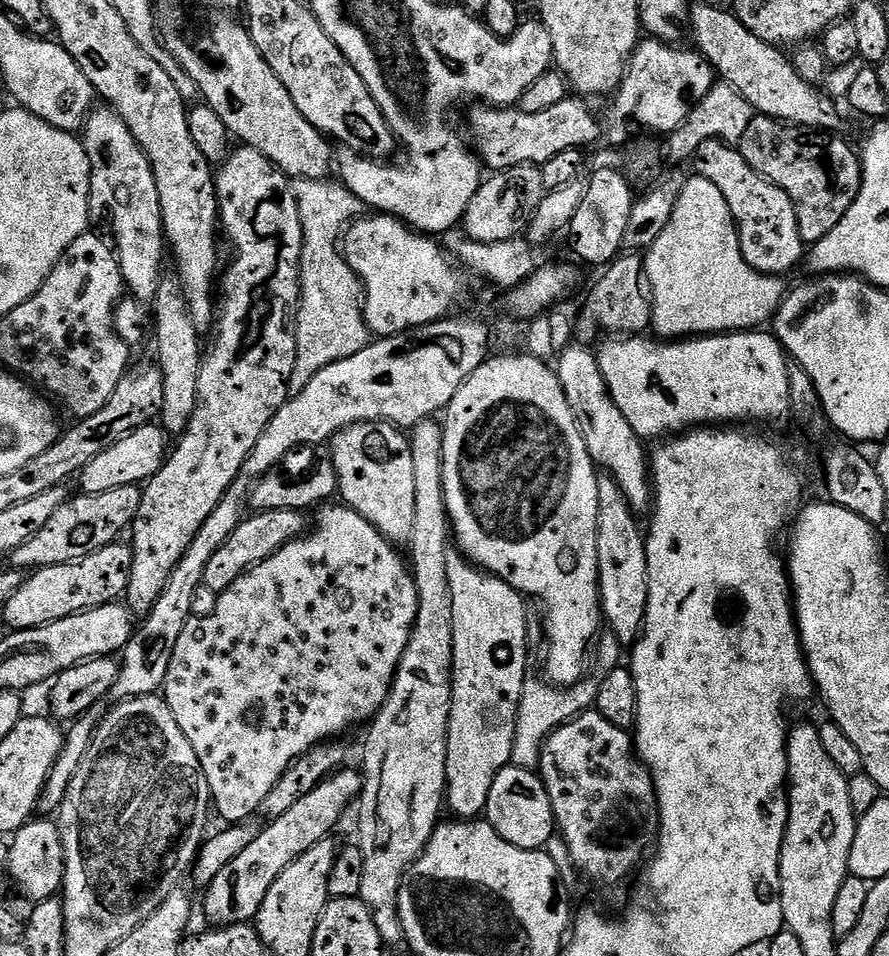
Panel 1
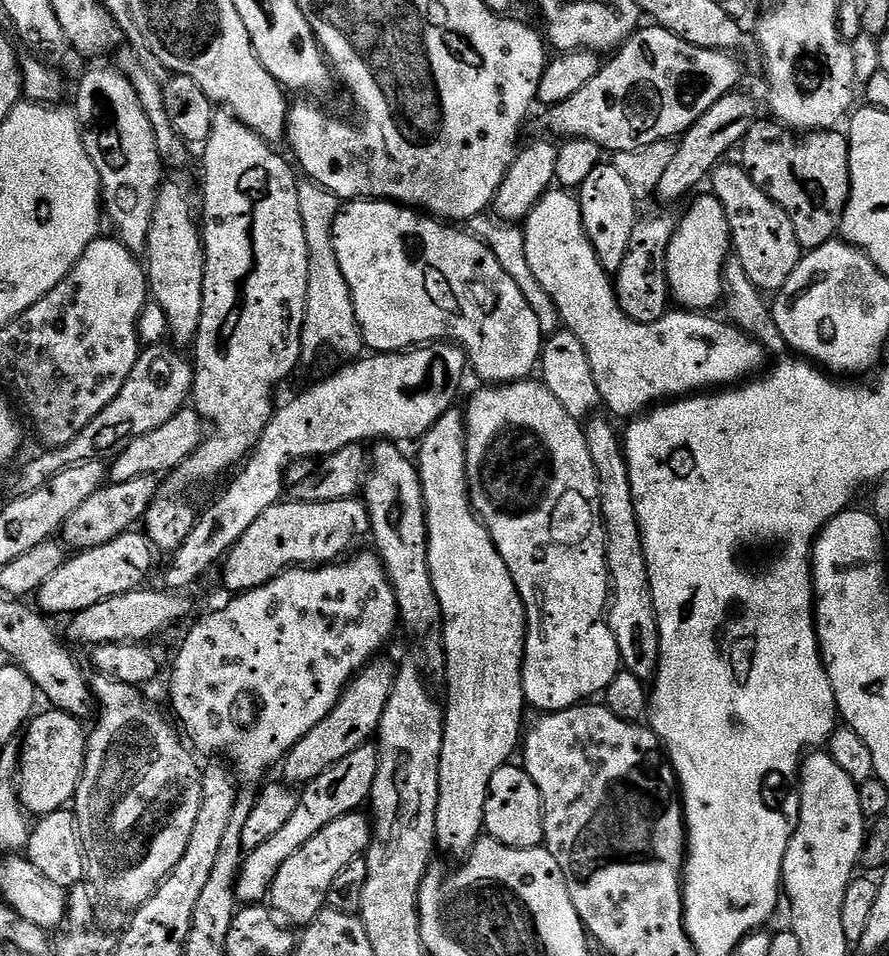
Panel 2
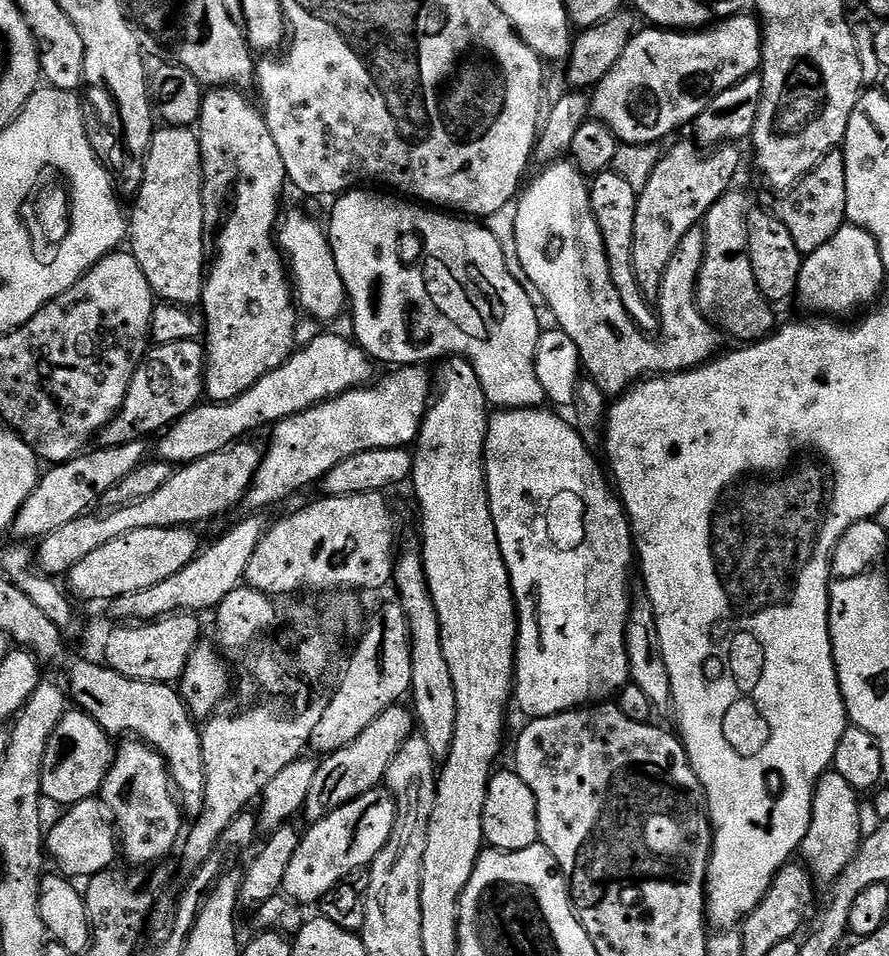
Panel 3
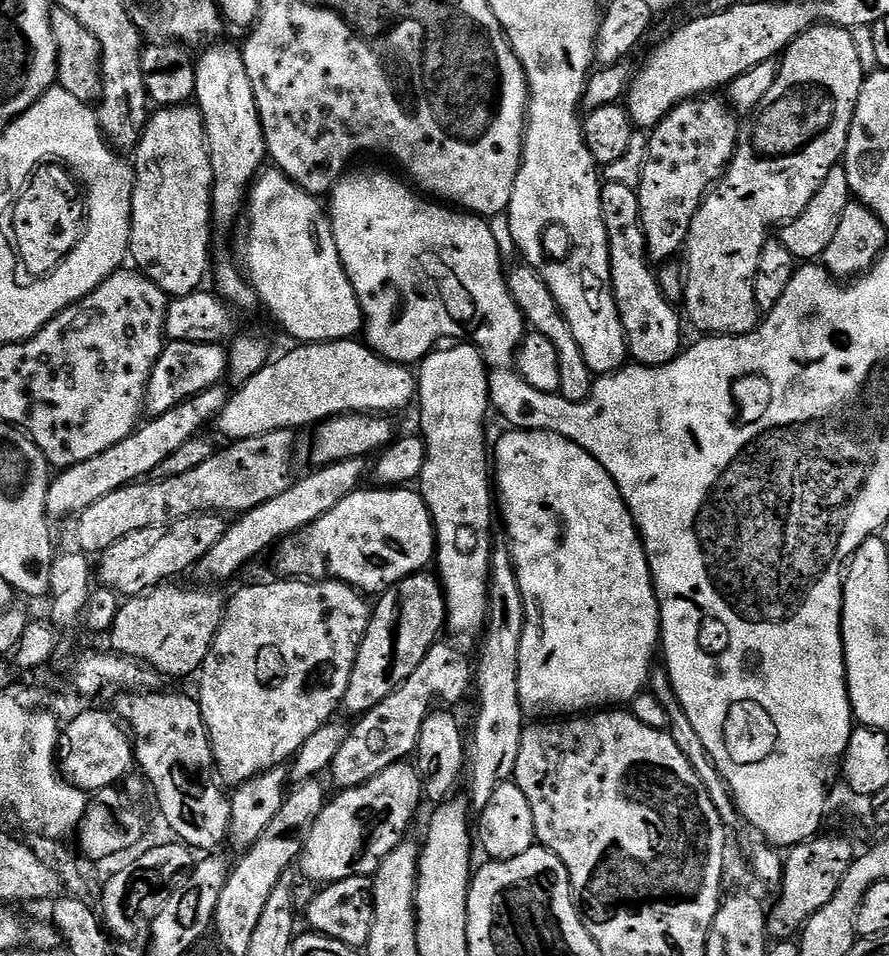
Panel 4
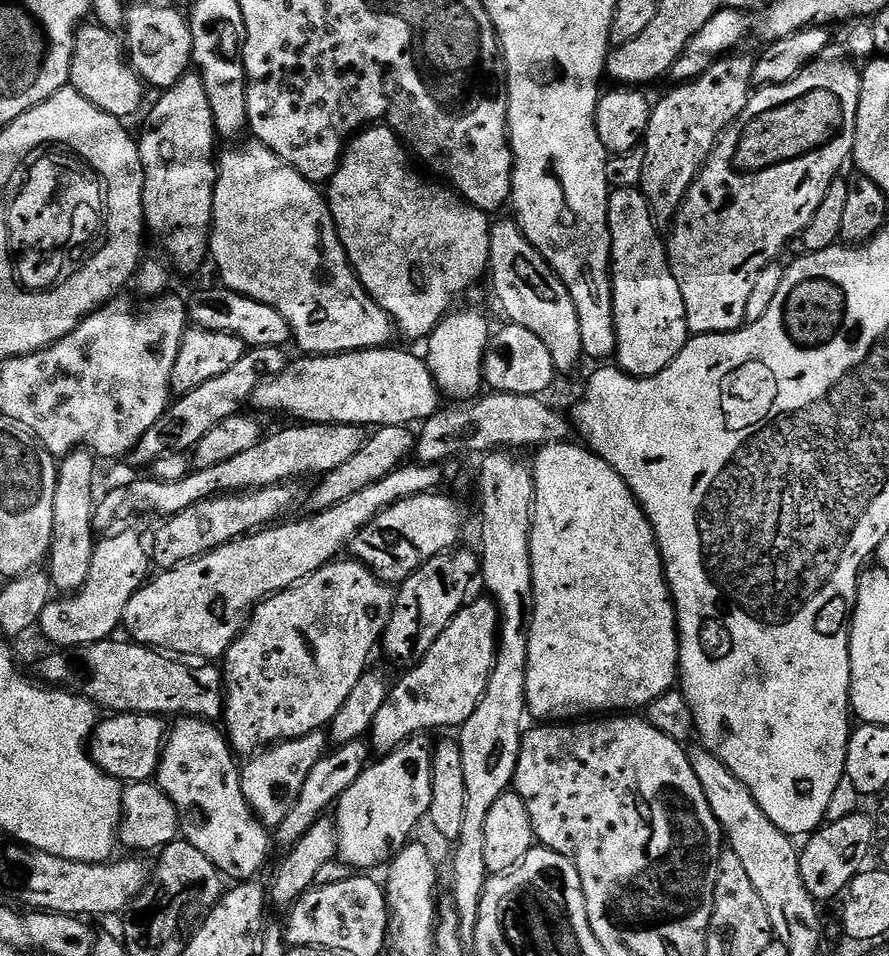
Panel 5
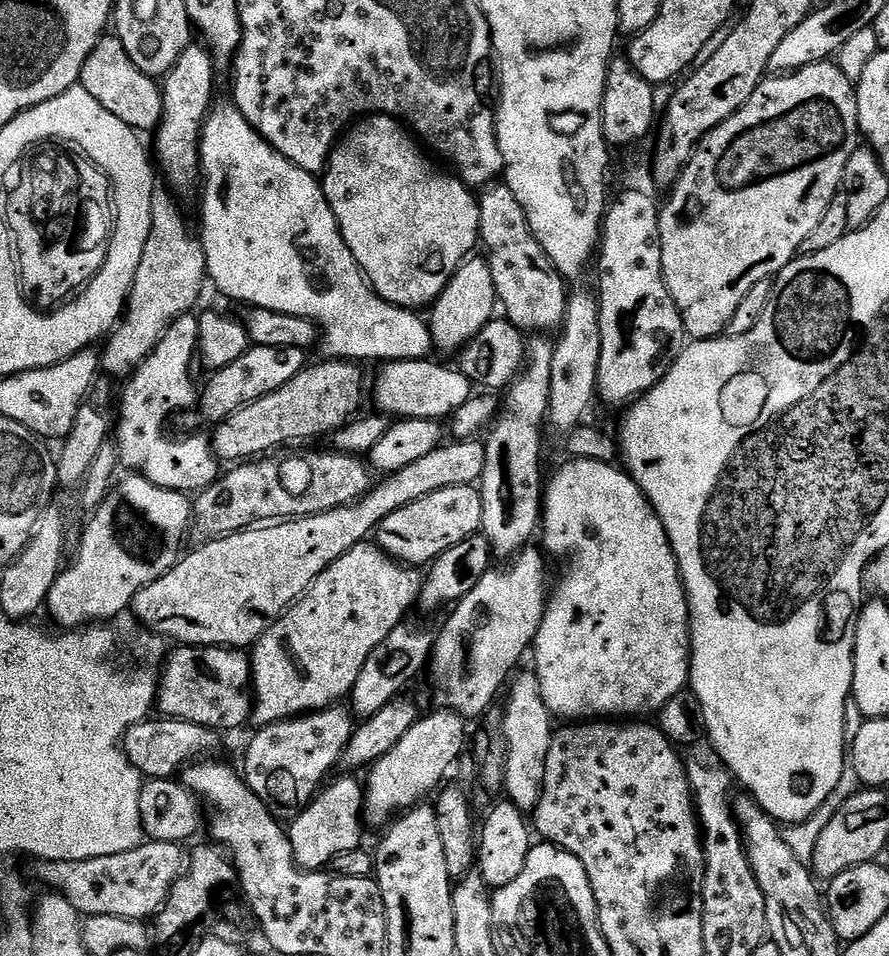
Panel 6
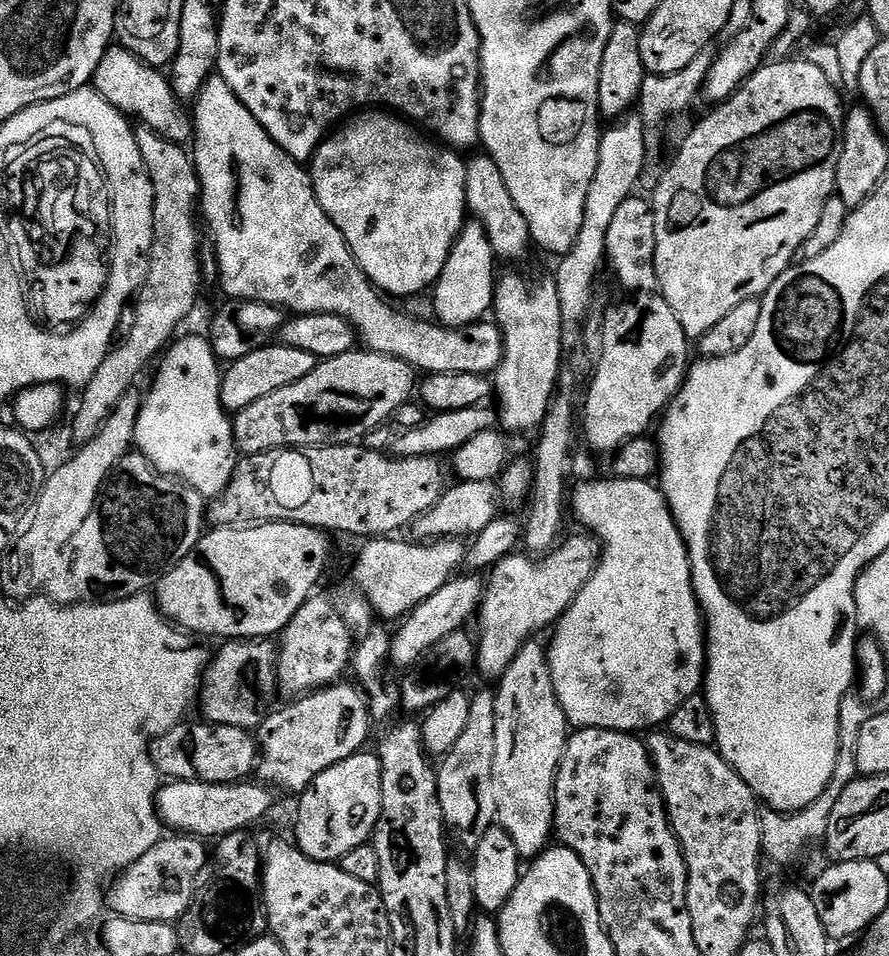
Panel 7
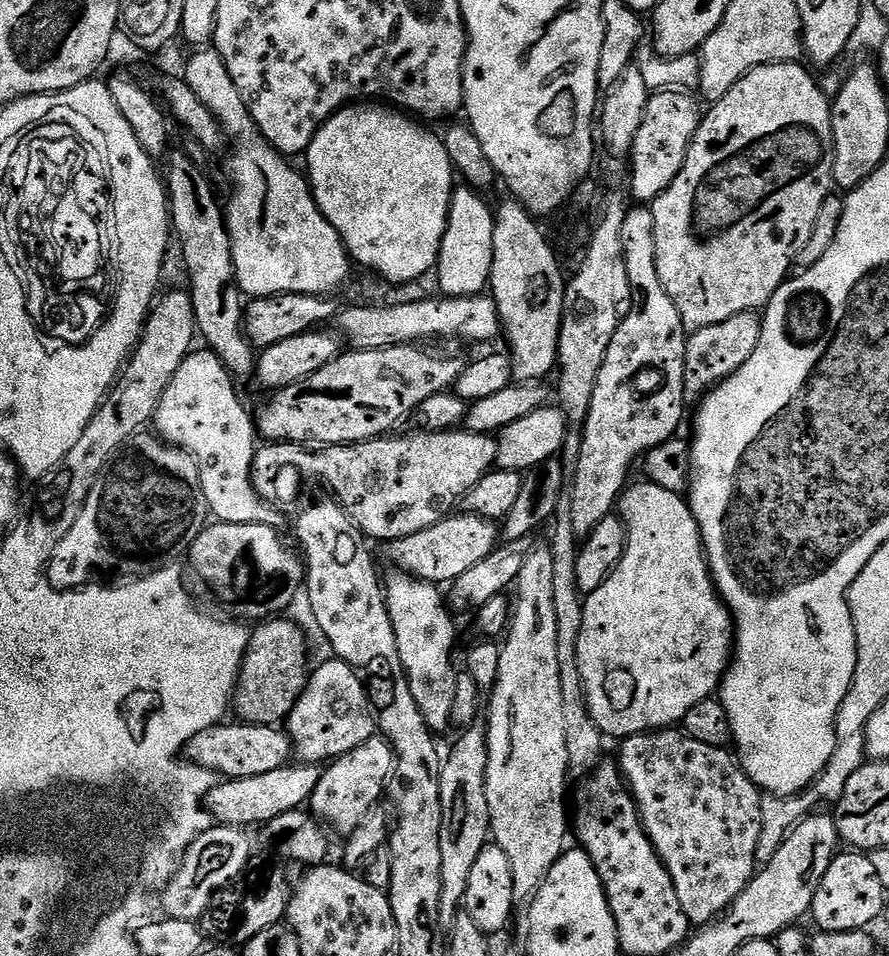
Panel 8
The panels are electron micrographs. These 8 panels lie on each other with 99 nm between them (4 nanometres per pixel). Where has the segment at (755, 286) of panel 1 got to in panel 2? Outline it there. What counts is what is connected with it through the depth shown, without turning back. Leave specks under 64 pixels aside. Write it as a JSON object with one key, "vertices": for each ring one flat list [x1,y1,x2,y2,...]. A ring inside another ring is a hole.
{"vertices":[[711,194,700,196,688,208,688,213,679,217,676,233,668,243,666,266,668,291,684,310,712,310,722,300,724,266,730,259,732,232,724,217,724,207,718,197]]}

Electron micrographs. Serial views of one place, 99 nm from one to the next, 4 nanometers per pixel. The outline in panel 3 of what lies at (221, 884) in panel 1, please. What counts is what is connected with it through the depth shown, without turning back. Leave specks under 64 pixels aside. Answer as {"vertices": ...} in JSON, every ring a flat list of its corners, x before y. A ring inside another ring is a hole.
{"vertices":[[397,706,386,710,350,745,337,752,327,753,319,761,314,774,314,786,310,786,310,795,306,797,303,819,315,822,326,818,334,810,346,806,354,798,366,794,371,788,379,788,385,783,390,762,394,754,408,741,414,732,414,717,407,707]]}

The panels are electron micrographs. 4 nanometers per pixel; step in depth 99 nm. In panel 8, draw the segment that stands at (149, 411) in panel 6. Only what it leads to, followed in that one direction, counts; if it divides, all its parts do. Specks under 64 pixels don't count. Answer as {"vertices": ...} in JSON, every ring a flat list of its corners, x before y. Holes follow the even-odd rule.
{"vertices":[[211,350,203,351,189,352,178,366,178,374,170,378,154,417,155,431,169,444,195,456,204,500,219,523,279,525,281,513,265,504,252,489,252,463,258,447,253,417,248,417,243,402,236,397,234,377,228,367]]}

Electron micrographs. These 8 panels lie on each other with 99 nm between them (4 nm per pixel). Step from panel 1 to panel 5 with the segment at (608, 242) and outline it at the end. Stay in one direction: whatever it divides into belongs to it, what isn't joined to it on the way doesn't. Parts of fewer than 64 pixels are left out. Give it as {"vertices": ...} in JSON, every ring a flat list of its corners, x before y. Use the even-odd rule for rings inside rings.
{"vertices":[[639,187,635,188,612,188,608,193,608,237,612,243,612,251,610,253,610,275,612,277,612,322,616,327,616,350,614,353,615,363,620,371,628,373,630,376,653,376,658,374,666,366,670,366,670,362,674,362,674,358,681,350,683,350,690,339,688,330,688,319,686,318,686,306,682,298,682,290,678,290,678,282,672,273,672,267,668,261,668,249,666,247,665,237,660,237,661,229,658,227,655,218,652,216,651,206,647,204,646,198,643,196]]}

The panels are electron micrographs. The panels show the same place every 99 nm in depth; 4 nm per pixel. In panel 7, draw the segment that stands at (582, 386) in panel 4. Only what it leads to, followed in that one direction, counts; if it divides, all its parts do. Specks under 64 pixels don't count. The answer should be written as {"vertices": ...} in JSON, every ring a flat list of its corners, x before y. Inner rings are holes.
{"vertices":[[479,154,466,164,466,203,471,219,486,230,486,238,501,261,520,260,530,249,532,235,526,226,526,218,522,218,522,210,514,206,514,198,510,198,510,190,506,190,506,181,502,178,502,170,487,154]]}

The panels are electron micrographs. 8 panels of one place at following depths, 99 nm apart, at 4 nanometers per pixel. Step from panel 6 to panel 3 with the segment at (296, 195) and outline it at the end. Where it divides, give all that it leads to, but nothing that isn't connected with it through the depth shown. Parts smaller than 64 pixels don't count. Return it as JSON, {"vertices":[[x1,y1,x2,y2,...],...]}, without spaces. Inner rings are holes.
{"vertices":[[292,212,283,217,278,224,278,247,286,257,290,269,290,283,294,289,294,299,316,320,336,320,345,315,348,292,338,274,332,248,328,244,327,231,316,220,311,220,304,212]]}

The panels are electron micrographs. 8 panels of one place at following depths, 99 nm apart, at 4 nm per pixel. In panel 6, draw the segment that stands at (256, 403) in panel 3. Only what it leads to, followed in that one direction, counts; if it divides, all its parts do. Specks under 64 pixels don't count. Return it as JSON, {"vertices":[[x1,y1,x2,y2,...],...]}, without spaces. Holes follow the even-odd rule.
{"vertices":[[435,359,394,360,383,365,376,376,376,404,381,413,409,420,426,418,443,421,454,415,474,395,474,385,455,367,435,364]]}

